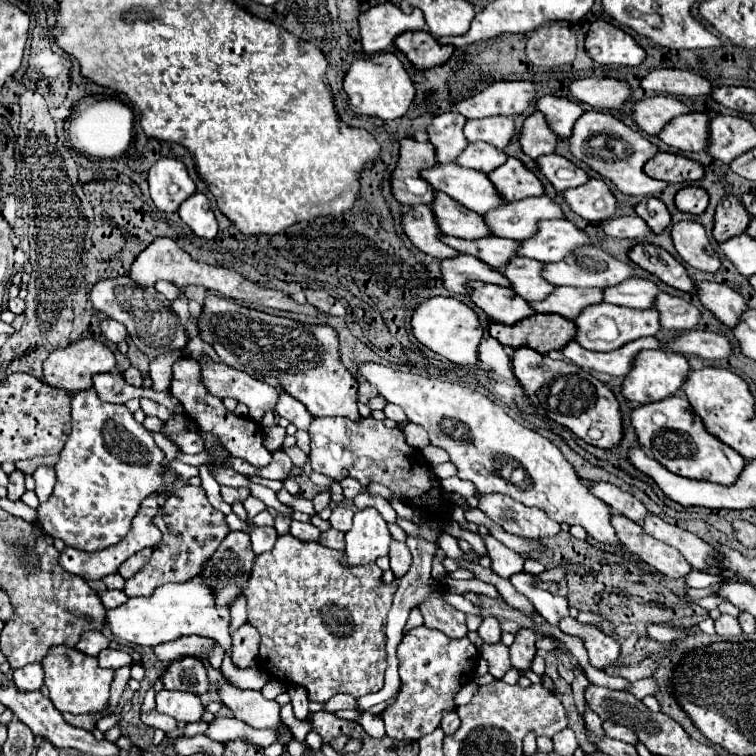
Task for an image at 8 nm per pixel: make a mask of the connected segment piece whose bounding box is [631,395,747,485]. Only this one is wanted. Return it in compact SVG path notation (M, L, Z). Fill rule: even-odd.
M671 395L669 399L645 403L633 409L631 425L641 447L663 467L681 477L731 485L739 477L739 471L743 471L743 463L747 463L737 451L731 451L731 447L703 431L701 419L691 411L687 399L681 395Z

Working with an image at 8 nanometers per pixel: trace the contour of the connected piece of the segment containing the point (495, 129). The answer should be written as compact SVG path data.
M505 115L471 119L463 127L463 135L467 141L483 141L497 149L505 149L513 133L515 133L513 117L505 117Z

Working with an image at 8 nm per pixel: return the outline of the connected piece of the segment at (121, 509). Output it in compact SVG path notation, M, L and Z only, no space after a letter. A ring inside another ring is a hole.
M93 389L79 391L73 395L71 423L73 431L55 465L57 483L53 487L51 497L37 507L37 521L47 535L61 539L67 547L87 553L103 551L119 543L119 539L127 535L143 499L169 491L177 475L167 467L167 459L163 451L155 445L153 435L141 423L135 421L133 413L125 405L103 403Z

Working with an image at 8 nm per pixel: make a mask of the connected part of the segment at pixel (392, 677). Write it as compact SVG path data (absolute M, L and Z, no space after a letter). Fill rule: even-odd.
M407 535L407 541L405 541L405 543L407 543L407 547L409 547L411 553L413 553L413 565L411 565L411 569L407 571L407 575L399 579L399 587L397 587L397 593L395 593L395 599L393 599L393 607L391 607L391 611L389 611L389 621L387 621L387 629L385 629L385 633L387 633L387 645L385 645L385 649L387 649L387 667L389 667L389 669L385 671L385 685L383 685L381 691L357 699L357 703L359 703L359 709L357 709L357 711L365 711L365 709L369 709L369 707L373 707L373 705L377 705L377 703L385 703L391 695L395 695L395 691L397 691L397 687L399 687L397 645L401 643L405 621L407 621L407 617L409 617L409 611L415 607L415 603L419 603L419 599L427 599L427 595L431 595L431 587L429 587L429 579L431 579L431 559L433 559L433 553L435 553L437 545L425 541L423 537L411 537L411 535Z

